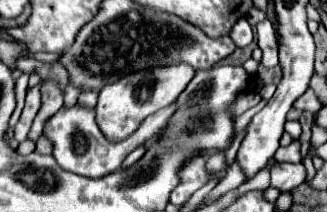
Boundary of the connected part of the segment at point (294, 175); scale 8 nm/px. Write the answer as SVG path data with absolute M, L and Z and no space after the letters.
M276 163L272 169L272 187L278 187L280 191L292 191L298 185L306 181L306 169L302 163Z

